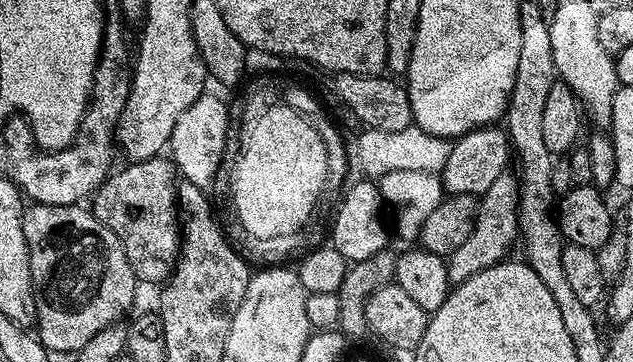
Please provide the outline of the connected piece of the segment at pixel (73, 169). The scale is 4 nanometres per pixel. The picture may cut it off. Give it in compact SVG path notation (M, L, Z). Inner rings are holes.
M92 89L92 99L80 130L76 132L76 140L67 149L48 151L48 161L56 161L56 205L79 205L85 200L84 196L87 198L90 191L108 180L113 168L112 145L114 149L116 128L120 126L120 117L131 90Z

